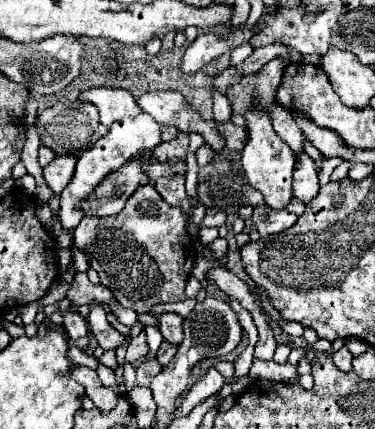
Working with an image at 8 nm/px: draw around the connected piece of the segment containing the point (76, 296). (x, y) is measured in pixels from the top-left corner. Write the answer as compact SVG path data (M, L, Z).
M77 273L75 281L69 285L67 289L67 299L71 301L71 305L81 307L81 305L89 305L89 303L105 303L105 305L115 305L115 297L113 293L99 285L93 285L85 273Z

